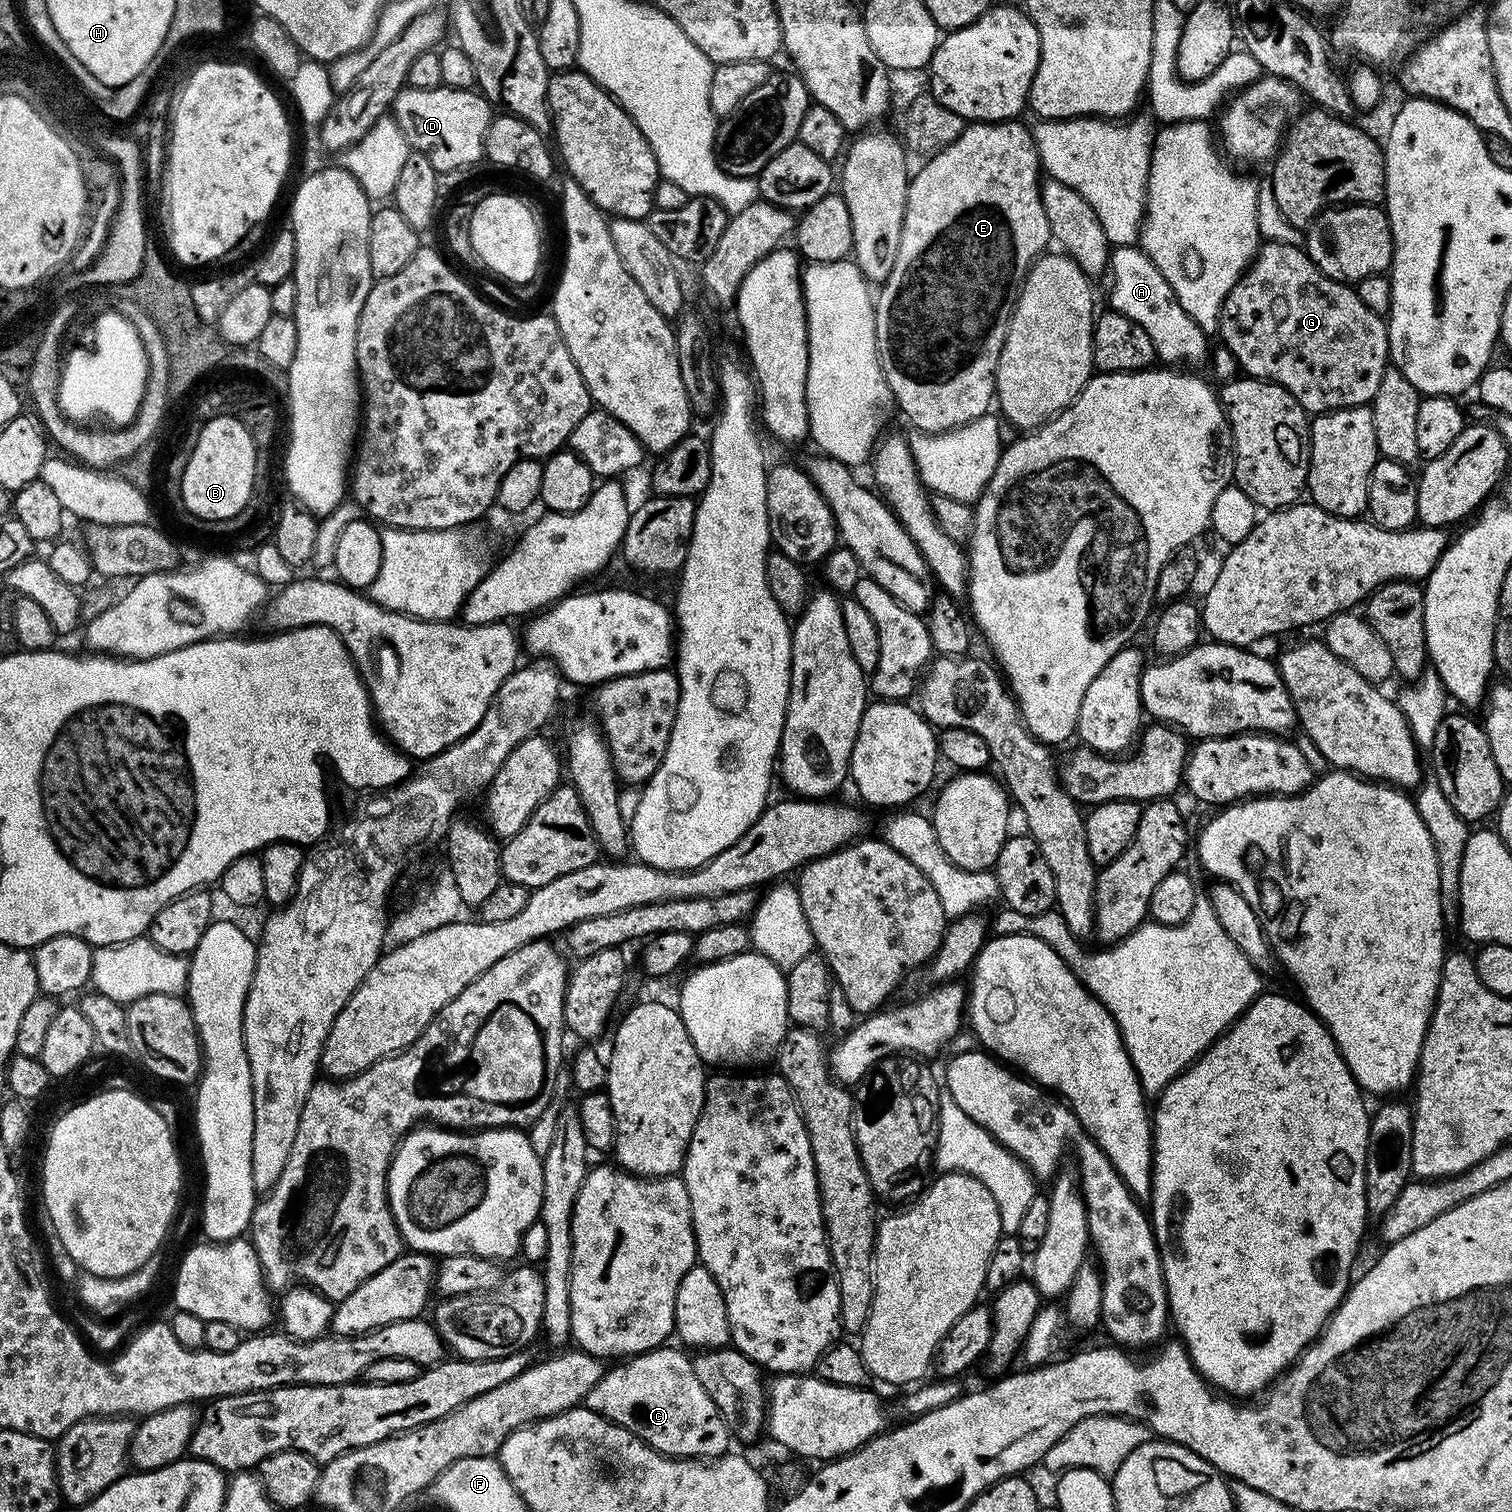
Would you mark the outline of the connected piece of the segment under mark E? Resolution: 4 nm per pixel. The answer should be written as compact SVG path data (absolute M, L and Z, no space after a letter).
M1001 122L998 124L969 123L960 139L950 142L936 156L931 157L920 169L915 169L908 182L906 198L906 214L902 222L902 238L898 242L898 258L894 262L894 270L890 270L890 278L879 285L875 297L876 306L876 349L880 365L884 371L884 381L888 383L888 391L894 404L904 411L904 416L918 432L949 432L951 428L961 428L971 420L985 415L988 407L993 407L996 394L996 367L998 358L1006 342L1006 330L1012 317L1012 308L1016 305L1016 295L1020 286L1037 256L1052 240L1050 222L1046 218L1046 210L1042 206L1040 189L1042 187L1042 165L1036 152L1036 143L1031 131L1023 128L1020 122Z

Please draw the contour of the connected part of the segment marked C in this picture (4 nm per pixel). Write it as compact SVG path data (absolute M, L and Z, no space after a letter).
M661 1346L655 1348L652 1352L643 1352L640 1356L633 1356L625 1359L617 1368L609 1367L603 1378L598 1382L598 1386L594 1386L594 1390L590 1390L586 1407L592 1412L597 1412L599 1416L605 1416L607 1420L612 1420L618 1426L622 1426L626 1430L630 1430L638 1438L642 1438L644 1443L649 1444L653 1450L660 1452L663 1456L675 1456L681 1460L702 1460L710 1461L718 1456L723 1456L729 1451L728 1436L730 1440L730 1429L728 1423L722 1418L722 1414L718 1410L718 1406L714 1406L714 1402L710 1398L710 1394L706 1394L706 1390L702 1390L702 1382L698 1382L698 1374L694 1374L694 1366L691 1359L686 1355L683 1356L676 1348L668 1348L669 1346Z

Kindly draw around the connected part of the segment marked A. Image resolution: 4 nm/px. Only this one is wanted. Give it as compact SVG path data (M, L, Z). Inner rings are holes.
M1136 246L1117 247L1110 256L1110 276L1111 272L1112 289L1108 292L1111 311L1121 312L1126 318L1138 322L1138 326L1150 334L1156 355L1165 365L1184 365L1196 370L1199 364L1207 362L1209 337L1200 329L1198 322L1182 310L1170 282L1166 282L1162 270L1150 262L1143 250Z

